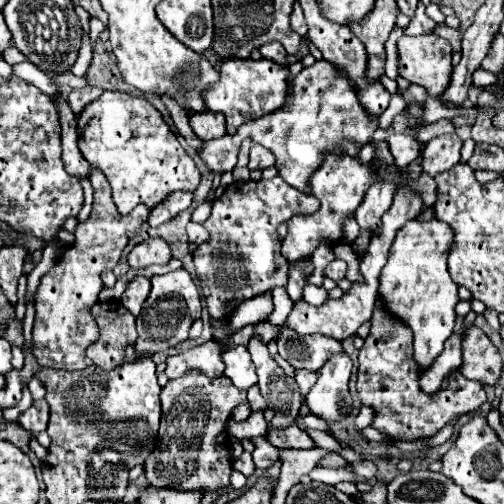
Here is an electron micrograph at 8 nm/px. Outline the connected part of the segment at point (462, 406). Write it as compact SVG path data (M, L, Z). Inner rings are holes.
M380 300L376 302L372 314L372 330L364 342L364 348L358 354L358 394L364 406L372 406L376 410L372 426L380 432L390 434L400 440L416 440L430 438L440 432L454 418L476 412L478 406L486 402L486 392L480 382L468 380L462 374L452 376L448 388L438 394L424 394L418 386L420 374L416 372L416 362L412 360L412 332L400 324L394 316L384 312Z

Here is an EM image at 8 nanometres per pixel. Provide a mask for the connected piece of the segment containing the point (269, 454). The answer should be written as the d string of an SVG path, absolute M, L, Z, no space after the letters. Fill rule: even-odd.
M256 438L256 452L258 456L252 456L256 468L270 468L274 462L280 460L278 448L272 448L270 442L264 438Z

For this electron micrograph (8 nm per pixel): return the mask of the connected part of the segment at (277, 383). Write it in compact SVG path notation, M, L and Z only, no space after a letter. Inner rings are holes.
M252 340L248 350L252 354L252 362L256 364L260 392L266 404L270 406L270 410L274 410L274 418L264 434L268 436L270 430L288 428L296 422L296 416L302 406L302 398L296 380L284 374L284 370L270 358L268 348L260 344L260 340Z

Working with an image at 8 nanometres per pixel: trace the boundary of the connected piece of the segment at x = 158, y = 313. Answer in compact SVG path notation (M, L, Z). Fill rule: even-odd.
M184 268L162 274L162 276L152 276L150 282L152 282L150 296L144 302L142 314L136 318L138 342L134 344L134 350L138 356L164 352L164 350L174 348L180 342L188 340L188 330L190 330L192 322L200 318L200 312L202 312L200 292L192 280L192 276Z

